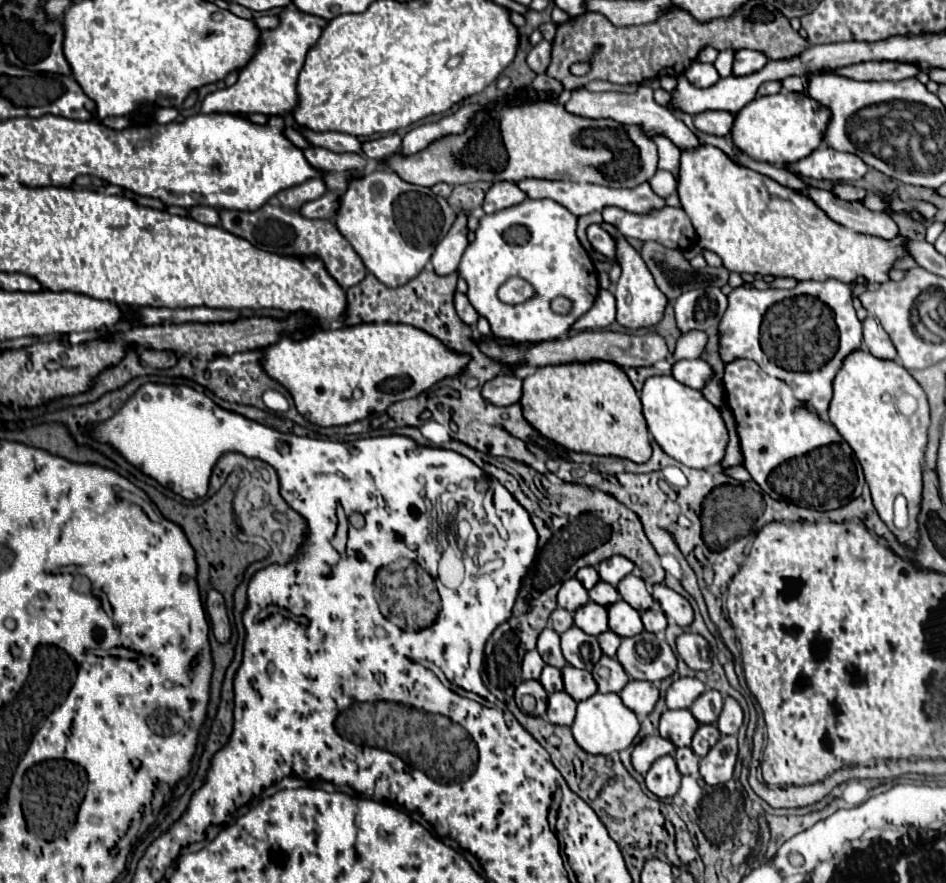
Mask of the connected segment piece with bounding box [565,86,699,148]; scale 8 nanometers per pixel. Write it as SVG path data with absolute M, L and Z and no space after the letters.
M639 86L637 92L633 92L633 94L589 92L585 88L579 88L579 90L571 92L571 100L565 104L565 108L569 112L573 112L577 116L585 116L585 118L613 118L621 124L641 124L641 128L647 136L651 136L655 132L661 132L677 148L695 148L695 146L699 146L699 140L695 138L695 134L681 120L677 120L665 106L659 106L653 100L653 88L649 88L649 86Z

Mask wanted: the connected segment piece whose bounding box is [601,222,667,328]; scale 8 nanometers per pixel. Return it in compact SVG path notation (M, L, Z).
M601 222L601 228L605 228L605 232L609 232L613 236L617 262L623 268L623 274L621 274L619 282L615 284L615 288L613 288L613 296L617 300L617 322L625 328L649 328L649 326L657 324L663 318L667 298L655 286L655 280L653 280L649 268L645 266L641 254L627 242L627 238L623 238L613 224Z

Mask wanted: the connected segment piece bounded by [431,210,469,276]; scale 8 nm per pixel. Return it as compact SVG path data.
M459 212L457 220L453 222L451 230L447 232L447 236L437 244L431 262L433 262L433 270L441 276L455 272L459 266L459 260L467 248L467 212Z

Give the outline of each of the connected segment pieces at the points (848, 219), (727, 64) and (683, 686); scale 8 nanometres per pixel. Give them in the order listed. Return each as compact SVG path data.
M819 188L803 190L803 194L809 196L831 220L853 232L871 234L879 238L893 238L899 234L899 228L889 214L871 212L861 202L845 202L835 194L831 194L829 190Z
M721 52L721 54L717 56L715 68L717 68L717 72L719 72L721 78L725 78L725 76L729 74L729 68L733 66L733 54L735 54L735 52Z
M677 678L667 690L667 708L689 708L705 690L697 678Z

